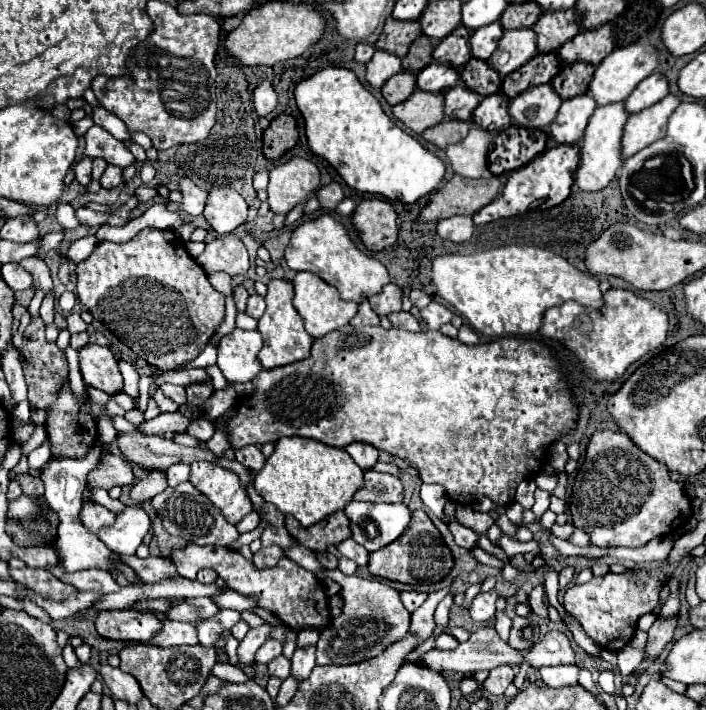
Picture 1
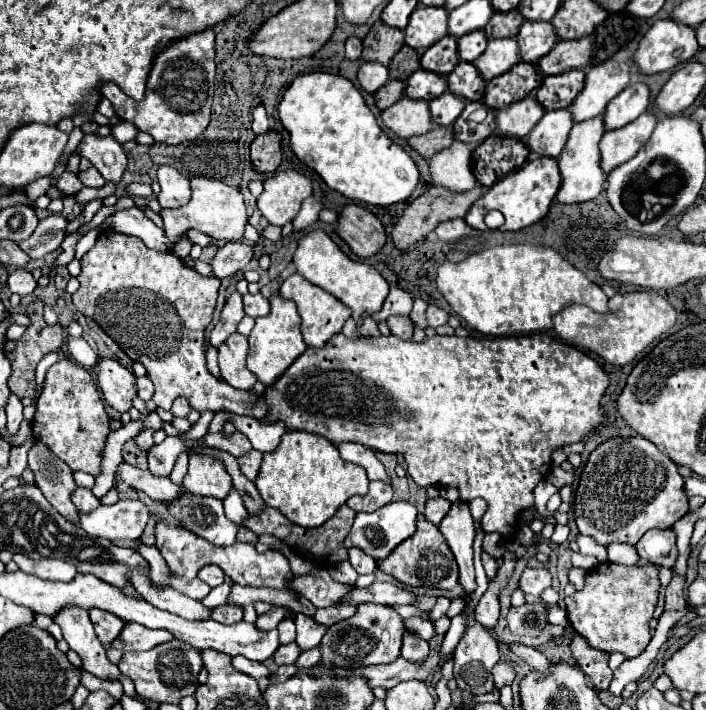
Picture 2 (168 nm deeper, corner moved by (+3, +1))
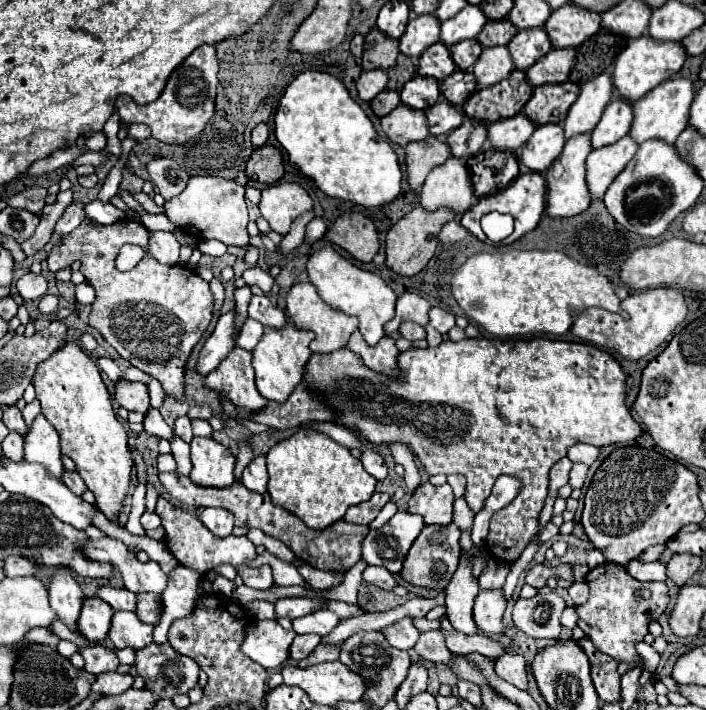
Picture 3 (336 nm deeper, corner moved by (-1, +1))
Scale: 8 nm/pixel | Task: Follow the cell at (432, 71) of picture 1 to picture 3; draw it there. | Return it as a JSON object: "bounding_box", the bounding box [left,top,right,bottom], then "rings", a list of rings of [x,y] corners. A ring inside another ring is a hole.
{"bounding_box":[401,75,439,109],"rings":[[[415,75],[409,83],[405,83],[401,91],[401,103],[411,109],[427,109],[435,105],[439,99],[439,83],[431,77]]]}

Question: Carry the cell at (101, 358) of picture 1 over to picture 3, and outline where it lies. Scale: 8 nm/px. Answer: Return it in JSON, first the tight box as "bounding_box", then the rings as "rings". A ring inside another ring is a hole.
{"bounding_box":[115,381,149,413],"rings":[[[119,381],[115,385],[115,401],[125,407],[127,411],[137,411],[137,413],[147,413],[149,411],[149,391],[143,383],[129,383],[129,381]]]}

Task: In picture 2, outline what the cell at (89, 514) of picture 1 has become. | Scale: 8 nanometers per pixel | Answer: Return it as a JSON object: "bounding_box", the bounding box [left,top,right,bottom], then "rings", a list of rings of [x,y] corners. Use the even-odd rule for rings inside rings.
{"bounding_box":[71,487,101,513],"rings":[[[81,487],[73,493],[71,501],[73,501],[73,505],[75,505],[81,513],[91,513],[93,509],[97,509],[97,507],[101,505],[101,501],[99,501],[89,489],[81,489]]]}

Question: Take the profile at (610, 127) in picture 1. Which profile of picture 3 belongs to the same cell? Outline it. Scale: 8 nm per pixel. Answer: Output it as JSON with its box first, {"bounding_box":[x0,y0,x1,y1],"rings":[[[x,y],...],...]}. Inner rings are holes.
{"bounding_box":[545,133,591,217],"rings":[[[589,133],[571,137],[571,139],[567,139],[567,143],[565,143],[561,155],[555,159],[555,163],[545,171],[545,183],[547,183],[545,213],[549,217],[575,217],[589,207],[591,195],[587,189],[587,181],[585,181],[585,159],[589,153],[591,153]]]}

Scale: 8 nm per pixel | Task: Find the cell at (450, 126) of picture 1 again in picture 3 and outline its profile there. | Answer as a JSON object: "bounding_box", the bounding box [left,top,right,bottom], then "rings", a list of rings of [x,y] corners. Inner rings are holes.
{"bounding_box":[405,135,451,193],"rings":[[[429,135],[425,141],[409,143],[405,147],[405,155],[407,155],[405,157],[407,183],[413,193],[419,193],[429,171],[433,167],[443,165],[451,157],[451,151],[449,151],[449,145],[445,143],[445,139]]]}

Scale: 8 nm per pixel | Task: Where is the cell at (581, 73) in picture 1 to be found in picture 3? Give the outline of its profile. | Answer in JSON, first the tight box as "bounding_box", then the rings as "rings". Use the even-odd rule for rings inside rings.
{"bounding_box":[523,83,579,125],"rings":[[[557,83],[557,85],[541,85],[533,89],[531,101],[523,107],[523,113],[535,123],[535,125],[545,125],[545,123],[561,123],[567,117],[569,107],[577,99],[579,85],[575,83]],[[557,109],[559,115],[553,117],[551,111]]]}

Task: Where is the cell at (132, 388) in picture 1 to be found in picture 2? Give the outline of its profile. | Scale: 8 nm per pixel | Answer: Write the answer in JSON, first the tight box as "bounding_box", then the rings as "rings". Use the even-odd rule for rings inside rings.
{"bounding_box":[135,375,153,401],"rings":[[[147,375],[145,377],[137,377],[135,385],[137,385],[137,397],[141,397],[143,401],[151,399],[151,395],[153,395],[153,383],[151,383],[151,379]]]}

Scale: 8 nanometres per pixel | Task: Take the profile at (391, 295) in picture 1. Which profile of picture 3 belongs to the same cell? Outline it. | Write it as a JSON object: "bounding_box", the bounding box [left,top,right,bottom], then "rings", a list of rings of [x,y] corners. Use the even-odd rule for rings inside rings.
{"bounding_box":[385,293,429,335],"rings":[[[405,293],[397,299],[397,313],[395,313],[395,319],[389,321],[385,325],[385,333],[391,335],[399,329],[401,323],[405,321],[413,321],[417,325],[427,325],[429,323],[429,301],[425,301],[423,297],[419,295],[413,295],[413,293]]]}

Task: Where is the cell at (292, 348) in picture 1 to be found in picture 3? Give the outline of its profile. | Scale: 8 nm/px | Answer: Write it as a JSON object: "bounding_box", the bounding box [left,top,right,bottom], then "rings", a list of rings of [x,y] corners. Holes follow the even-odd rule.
{"bounding_box":[253,321,313,403],"rings":[[[291,321],[283,329],[269,329],[269,327],[265,329],[263,339],[253,349],[255,383],[257,383],[259,393],[265,399],[277,401],[277,403],[287,401],[287,397],[293,393],[293,389],[297,387],[297,383],[301,383],[301,379],[305,375],[303,367],[311,357],[311,349],[309,349],[311,341],[313,341],[313,333],[311,331],[299,331],[297,327],[293,327]]]}

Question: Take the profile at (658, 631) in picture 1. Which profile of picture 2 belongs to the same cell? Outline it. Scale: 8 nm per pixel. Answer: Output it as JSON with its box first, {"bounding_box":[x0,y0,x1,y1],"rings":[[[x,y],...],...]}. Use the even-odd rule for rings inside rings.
{"bounding_box":[665,575,687,611],"rings":[[[673,575],[671,583],[665,589],[665,611],[681,611],[687,607],[683,589],[685,589],[685,577]]]}

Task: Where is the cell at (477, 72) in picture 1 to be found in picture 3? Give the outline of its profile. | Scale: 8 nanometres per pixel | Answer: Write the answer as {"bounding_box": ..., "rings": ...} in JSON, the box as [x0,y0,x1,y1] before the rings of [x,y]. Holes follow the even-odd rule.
{"bounding_box":[441,69,477,105],"rings":[[[455,69],[443,83],[441,83],[441,93],[443,97],[453,103],[453,105],[463,105],[473,93],[477,91],[477,81],[473,73]]]}

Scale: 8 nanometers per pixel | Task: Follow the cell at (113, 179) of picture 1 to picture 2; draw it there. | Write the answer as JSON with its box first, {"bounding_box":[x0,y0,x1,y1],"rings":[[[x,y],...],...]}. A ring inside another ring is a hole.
{"bounding_box":[79,169,105,187],"rings":[[[97,169],[81,171],[79,177],[81,177],[83,185],[87,185],[87,187],[103,187],[103,185],[105,185],[105,179],[101,177],[101,173],[97,173]]]}

